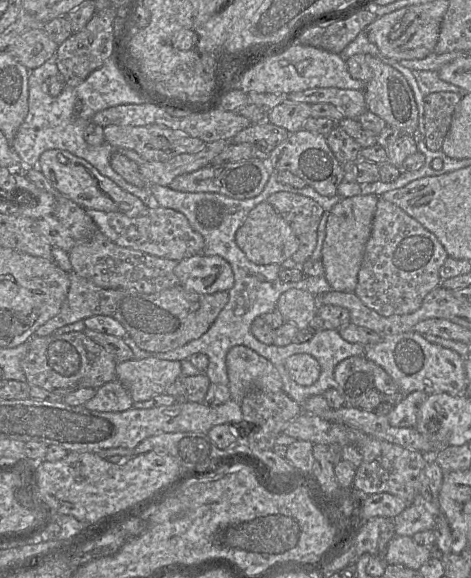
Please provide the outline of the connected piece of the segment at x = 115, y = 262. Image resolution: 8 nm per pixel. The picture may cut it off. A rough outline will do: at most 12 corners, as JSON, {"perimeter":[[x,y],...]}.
{"perimeter":[[38,167],[55,197],[73,271],[102,288],[152,294],[179,285],[178,261],[122,247]]}

